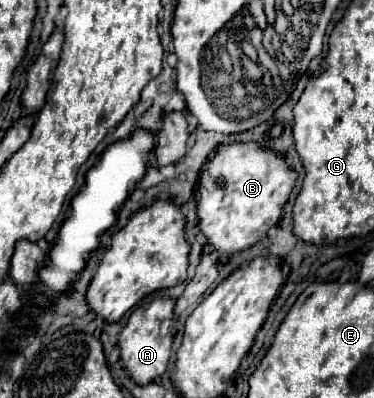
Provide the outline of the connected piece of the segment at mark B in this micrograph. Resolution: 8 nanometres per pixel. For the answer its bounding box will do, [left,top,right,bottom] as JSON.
[198,143,298,255]

